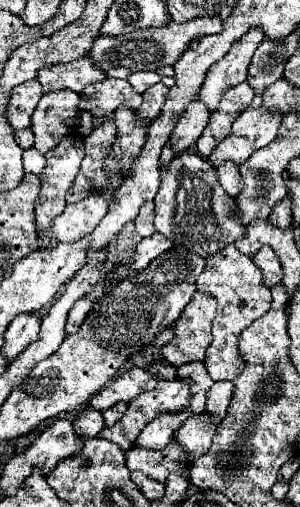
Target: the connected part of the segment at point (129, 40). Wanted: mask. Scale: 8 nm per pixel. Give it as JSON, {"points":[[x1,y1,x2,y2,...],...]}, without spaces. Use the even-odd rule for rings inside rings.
{"points":[[212,16,212,18,194,18,190,22,168,22,162,28,146,28,146,30,136,30,130,34,122,34,122,36,98,36,92,50,90,50,90,58,94,64,98,64,106,76,114,76,114,78,126,78,132,72,140,72,140,70,158,70,164,66,174,66,174,62,184,54,184,50,196,40,196,38,204,38,210,34,218,34,222,32,222,20,220,16]]}

